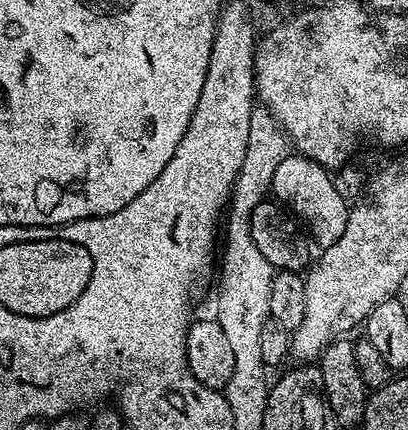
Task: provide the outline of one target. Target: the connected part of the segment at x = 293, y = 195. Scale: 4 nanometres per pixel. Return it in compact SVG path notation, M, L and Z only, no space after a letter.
M298 152L292 153L281 160L277 172L273 172L270 193L302 223L316 247L332 246L341 240L341 232L345 232L347 223L349 202L341 196L341 192L337 192L334 177L321 164L304 158Z

